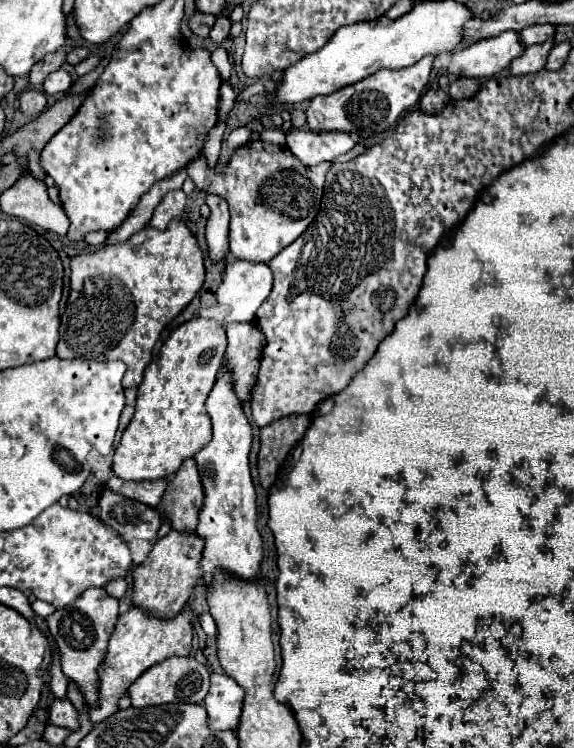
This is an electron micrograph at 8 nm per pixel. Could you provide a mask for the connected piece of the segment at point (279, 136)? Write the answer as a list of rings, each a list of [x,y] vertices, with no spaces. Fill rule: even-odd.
[[[265,128],[261,132],[261,138],[265,142],[271,142],[271,144],[285,144],[285,134],[281,130],[277,130],[277,128]]]

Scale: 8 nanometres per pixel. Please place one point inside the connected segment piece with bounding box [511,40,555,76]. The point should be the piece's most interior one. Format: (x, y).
(533, 59)

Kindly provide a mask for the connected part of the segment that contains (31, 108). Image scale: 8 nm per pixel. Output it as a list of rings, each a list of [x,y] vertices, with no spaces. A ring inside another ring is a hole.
[[[31,88],[31,90],[27,90],[27,92],[21,94],[19,102],[21,102],[21,112],[25,116],[29,116],[29,118],[35,118],[35,116],[39,116],[45,110],[47,96],[41,90]]]

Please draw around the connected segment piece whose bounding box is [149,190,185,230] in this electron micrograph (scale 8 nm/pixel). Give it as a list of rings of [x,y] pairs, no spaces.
[[[175,190],[175,192],[167,192],[163,196],[163,200],[157,204],[155,208],[155,214],[149,222],[149,226],[153,228],[167,228],[167,224],[173,220],[173,218],[179,218],[181,212],[185,208],[185,192],[183,190]]]

